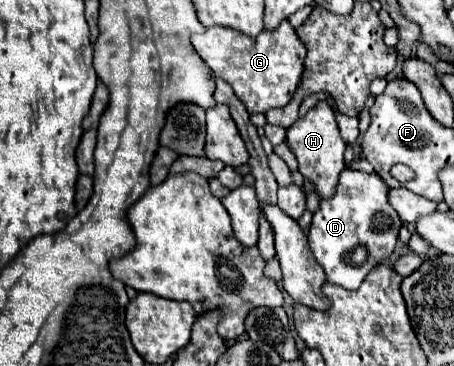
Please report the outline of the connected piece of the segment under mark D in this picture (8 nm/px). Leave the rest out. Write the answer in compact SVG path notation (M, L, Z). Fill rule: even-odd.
M345 169L339 177L335 195L331 199L321 199L319 209L313 213L307 237L313 257L325 269L329 283L341 285L345 289L357 289L367 277L367 273L393 253L401 229L401 219L397 217L395 209L387 203L387 193L389 187L375 173L367 175L361 171ZM377 213L387 217L387 227L375 225ZM359 247L367 251L363 263L353 261L353 255Z

